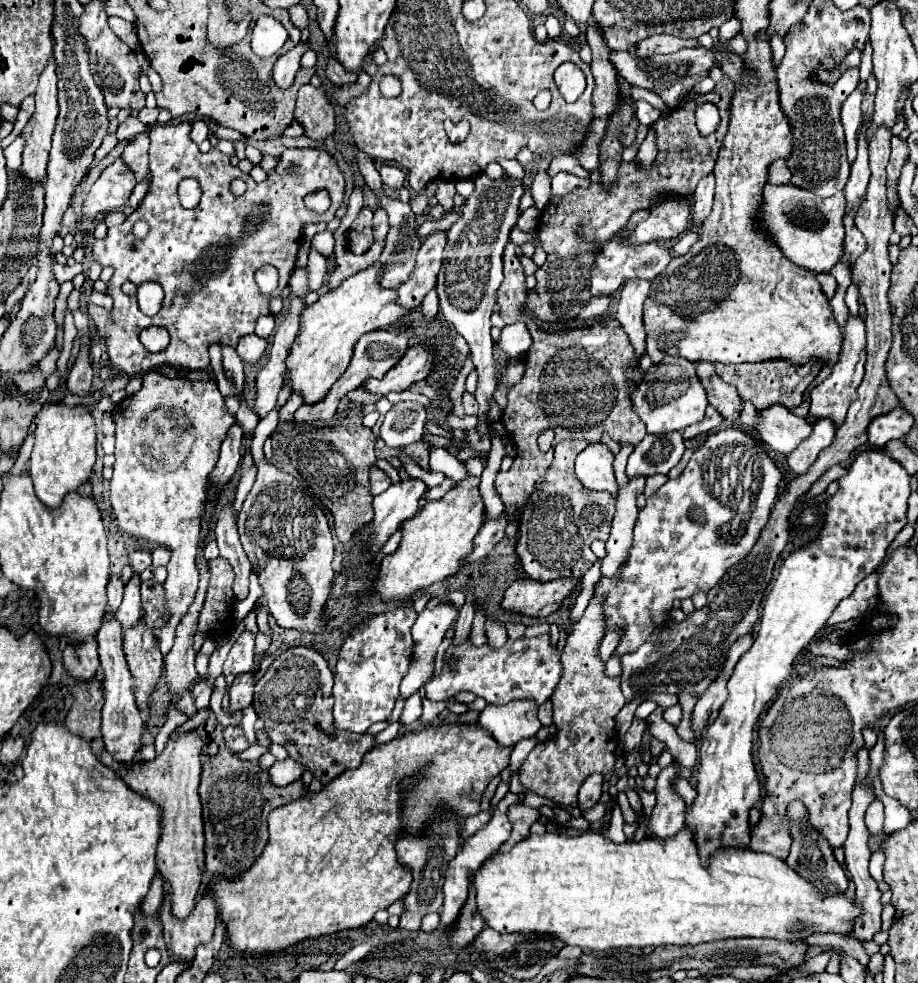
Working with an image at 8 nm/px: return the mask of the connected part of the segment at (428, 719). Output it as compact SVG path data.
M425 697L422 700L423 711L420 717L420 721L425 724L433 723L433 721L437 719L440 712L445 709L447 703L452 703L452 702L454 702L454 697L441 702L432 702Z

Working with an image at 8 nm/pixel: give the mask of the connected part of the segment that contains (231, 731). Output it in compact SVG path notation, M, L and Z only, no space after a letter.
M228 726L228 728L224 730L224 742L226 742L226 748L236 750L236 752L246 750L246 748L250 746L248 740L246 740L246 736L244 736L242 726Z

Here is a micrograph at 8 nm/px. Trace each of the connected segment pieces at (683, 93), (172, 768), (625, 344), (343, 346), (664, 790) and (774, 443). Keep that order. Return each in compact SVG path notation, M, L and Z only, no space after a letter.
M736 34L730 40L722 40L716 50L698 48L696 46L696 48L678 50L674 54L668 54L668 56L656 54L656 56L650 56L650 58L644 58L644 60L642 58L636 58L630 52L612 52L612 62L614 62L614 66L616 66L616 70L618 70L618 74L622 78L626 78L630 84L636 84L640 88L648 88L648 90L656 92L666 102L666 106L670 106L672 110L676 110L680 106L682 98L686 98L694 90L694 86L698 82L702 82L710 74L710 70L714 66L718 66L718 56L720 54L734 52L736 56L742 58L746 54L746 50L748 50L746 38L742 34Z
M186 732L178 740L170 740L160 756L154 760L138 760L130 764L120 764L124 768L124 782L132 790L156 798L164 806L166 822L164 834L156 854L158 872L166 884L166 894L170 896L170 910L178 920L184 920L192 906L196 904L196 894L202 886L202 868L204 868L204 830L202 830L202 806L196 794L200 782L202 766L202 742L196 734Z
M604 320L596 322L590 328L582 330L570 330L564 334L548 334L538 328L530 328L532 334L532 346L524 356L524 376L518 384L514 384L508 390L508 406L502 414L502 424L506 426L510 438L516 446L516 458L508 472L496 474L496 490L506 506L506 518L508 522L514 522L520 518L524 504L528 502L530 494L542 484L546 470L552 462L552 452L544 454L540 452L536 440L542 430L552 428L556 432L556 440L584 440L586 444L598 444L604 434L608 434L618 444L636 444L646 436L644 424L640 422L638 414L632 412L630 404L630 388L632 380L640 384L642 370L638 366L638 354L634 352L628 334L622 330L620 322L616 320Z
M380 262L346 278L336 290L322 294L314 304L302 310L300 328L286 358L284 384L288 384L292 392L300 392L304 404L316 404L328 394L330 386L348 368L352 346L364 332L386 328L408 314L408 310L398 308L396 290L380 288L378 276Z
M670 764L668 768L664 768L656 780L656 806L652 810L652 816L648 820L648 830L652 838L658 840L666 840L672 838L682 826L684 826L684 810L686 804L680 802L680 798L676 798L676 794L672 794L672 790L668 790L668 782L672 782L670 778L676 776L674 764Z
M780 404L758 412L758 416L760 420L756 430L760 432L762 440L778 454L788 456L800 442L804 442L812 434L812 424Z

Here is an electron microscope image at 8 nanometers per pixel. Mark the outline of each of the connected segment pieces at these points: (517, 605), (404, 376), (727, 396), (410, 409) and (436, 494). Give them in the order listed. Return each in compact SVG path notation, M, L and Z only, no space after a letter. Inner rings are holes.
M530 578L512 582L504 596L502 608L506 612L518 612L522 616L546 618L558 610L560 602L574 590L576 580L564 582L532 582Z
M414 346L408 348L408 352L400 358L400 362L390 368L384 378L376 380L376 378L368 378L360 384L360 388L364 392L370 394L390 394L390 392L404 392L410 384L420 382L428 376L432 368L432 356L428 352L428 348L422 346Z
M710 362L698 364L696 374L698 374L698 378L708 394L708 402L722 414L724 420L736 422L740 418L740 412L742 412L742 398L736 394L736 388L722 382L716 376L714 366Z
M398 402L386 414L380 438L390 448L404 448L408 444L420 442L426 426L426 408L418 402Z
M446 476L440 486L434 486L434 488L430 488L430 490L426 492L426 500L440 500L440 498L444 498L444 494L446 494L450 488L454 488L454 486L456 486L456 482L454 482L450 476Z

